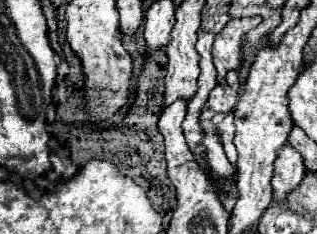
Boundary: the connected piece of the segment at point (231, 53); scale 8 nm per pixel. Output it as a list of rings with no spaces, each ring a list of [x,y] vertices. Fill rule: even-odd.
[[[231,19],[221,33],[215,35],[213,41],[213,63],[217,69],[217,83],[225,83],[227,71],[237,71],[243,63],[243,37],[255,29],[261,23],[261,19]]]

